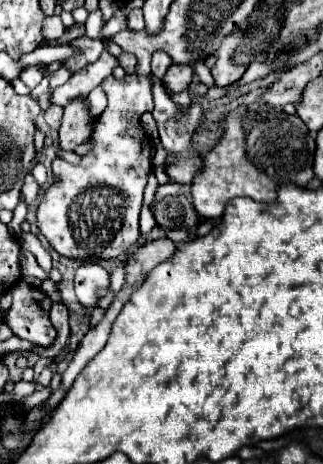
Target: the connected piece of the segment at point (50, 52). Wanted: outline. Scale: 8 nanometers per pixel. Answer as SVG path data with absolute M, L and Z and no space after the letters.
M61 44L61 46L39 46L35 48L33 52L29 54L21 54L19 56L19 64L23 66L29 66L29 64L37 64L37 62L43 62L43 64L49 64L53 60L63 60L71 54L69 46L67 44Z

